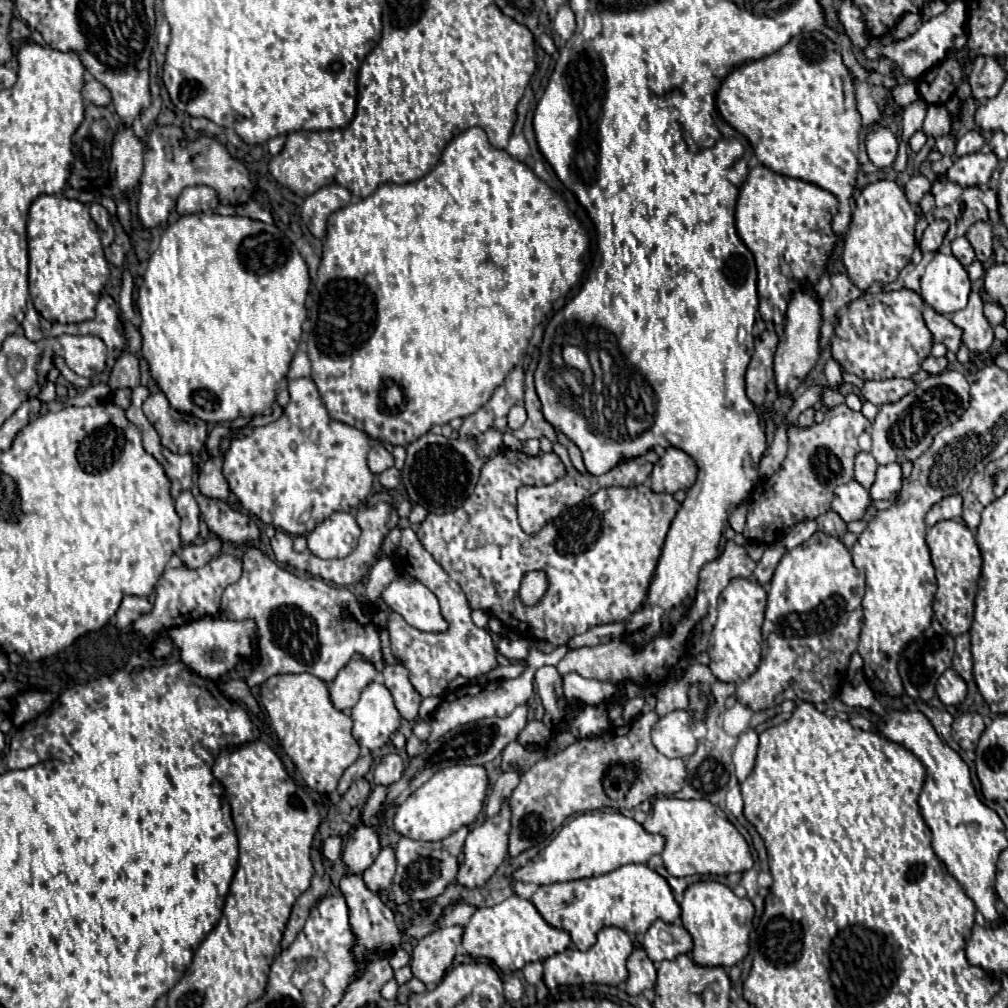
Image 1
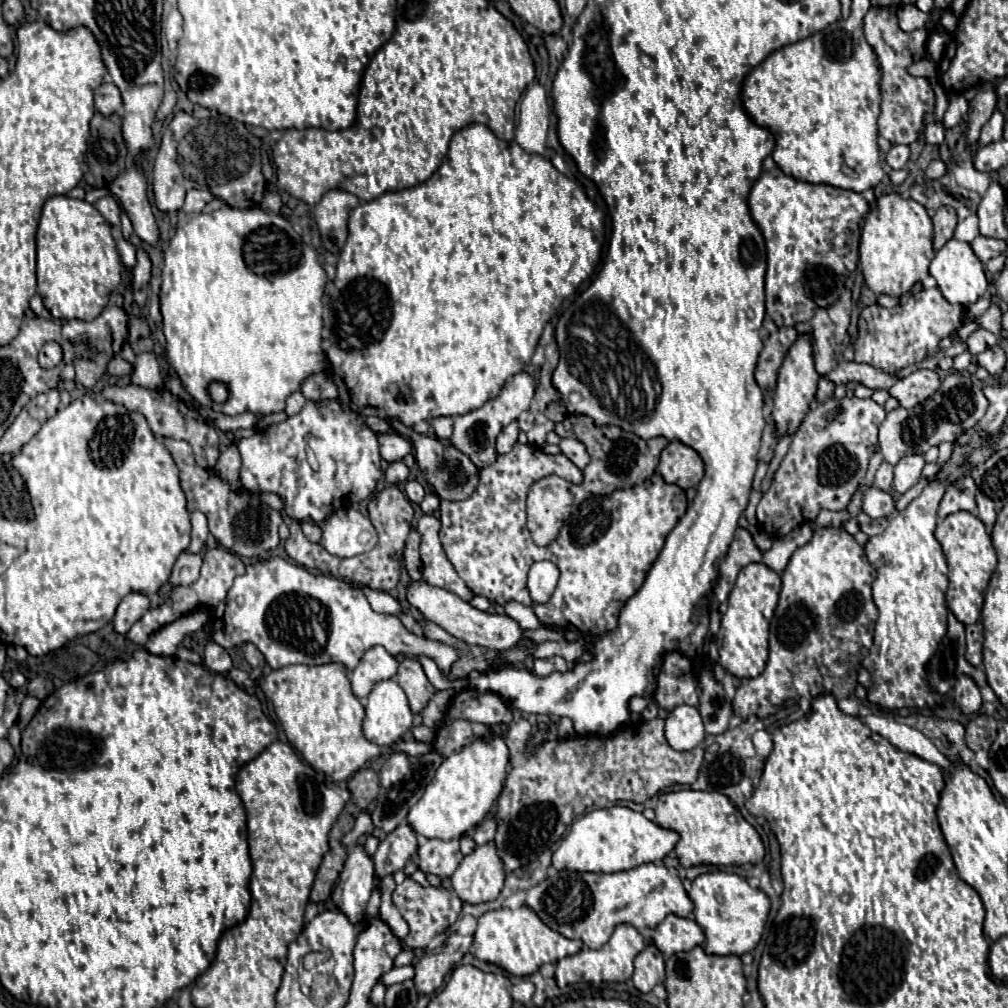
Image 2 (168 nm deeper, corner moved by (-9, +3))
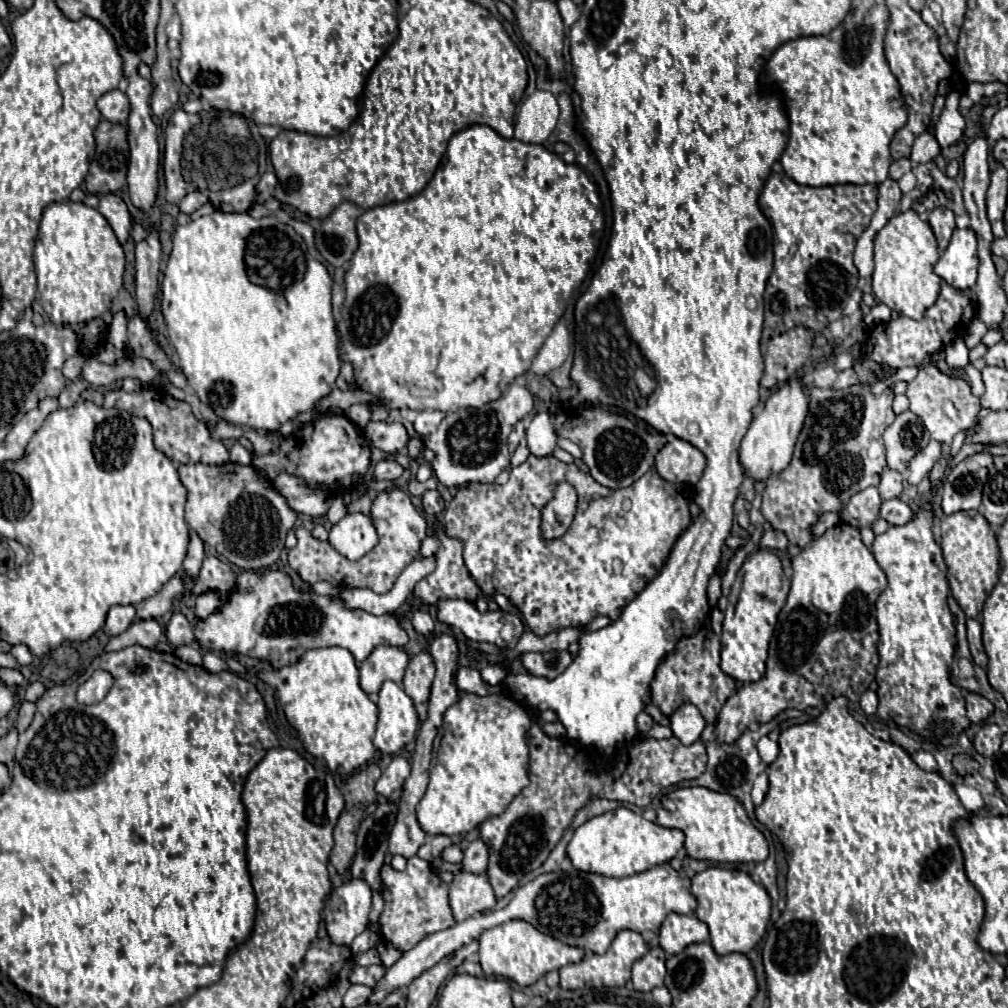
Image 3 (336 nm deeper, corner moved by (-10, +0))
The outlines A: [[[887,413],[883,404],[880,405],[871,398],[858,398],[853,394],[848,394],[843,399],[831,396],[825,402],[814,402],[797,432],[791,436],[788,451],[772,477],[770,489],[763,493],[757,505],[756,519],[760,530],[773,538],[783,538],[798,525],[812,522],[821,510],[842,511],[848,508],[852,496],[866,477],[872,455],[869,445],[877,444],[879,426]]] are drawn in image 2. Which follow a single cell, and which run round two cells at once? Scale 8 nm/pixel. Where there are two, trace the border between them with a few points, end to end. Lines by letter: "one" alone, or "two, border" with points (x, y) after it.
A: one

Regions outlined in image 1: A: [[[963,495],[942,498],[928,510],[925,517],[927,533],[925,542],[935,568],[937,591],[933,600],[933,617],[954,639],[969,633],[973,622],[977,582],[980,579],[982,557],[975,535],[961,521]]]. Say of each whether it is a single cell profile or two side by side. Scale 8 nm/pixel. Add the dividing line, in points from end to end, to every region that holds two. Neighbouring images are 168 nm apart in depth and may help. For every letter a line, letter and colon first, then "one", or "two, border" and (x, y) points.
A: two, border (959, 520), (941, 519), (927, 529)

